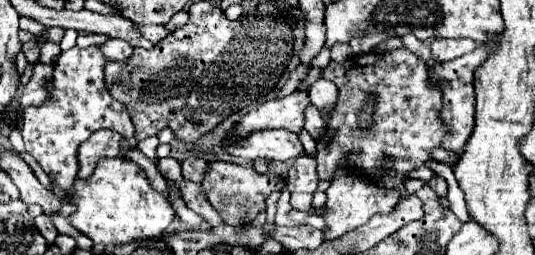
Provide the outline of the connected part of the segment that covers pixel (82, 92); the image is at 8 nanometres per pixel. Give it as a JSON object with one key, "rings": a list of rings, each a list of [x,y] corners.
{"rings":[[[97,45],[91,47],[73,47],[69,51],[63,51],[55,63],[55,73],[53,73],[53,97],[49,99],[49,103],[45,101],[43,105],[37,107],[27,107],[23,113],[25,119],[25,127],[23,127],[23,137],[25,137],[25,151],[31,153],[37,163],[43,167],[43,171],[49,175],[51,187],[59,187],[67,197],[73,195],[73,181],[77,177],[79,171],[79,163],[77,163],[77,147],[89,139],[91,133],[99,131],[99,129],[115,129],[121,127],[121,135],[123,137],[133,137],[133,123],[129,119],[127,107],[119,101],[115,101],[103,81],[103,67],[105,67],[107,59],[101,55]]]}

